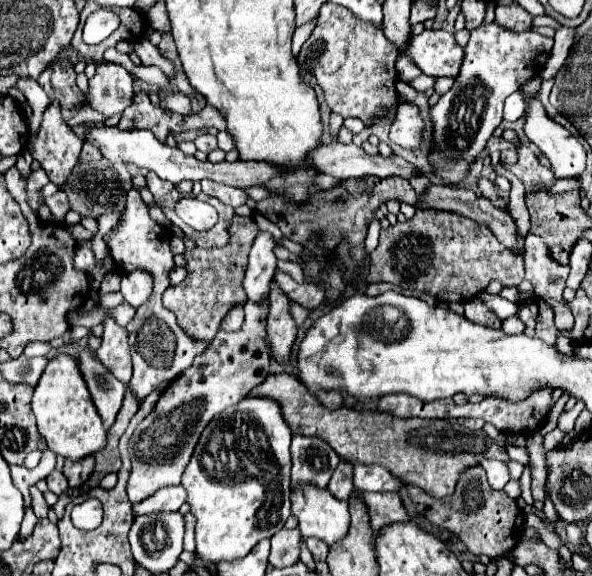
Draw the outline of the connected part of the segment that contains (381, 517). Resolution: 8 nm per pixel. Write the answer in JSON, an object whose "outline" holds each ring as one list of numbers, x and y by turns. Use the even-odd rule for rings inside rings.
{"outline":[[361,492,361,496,367,502,373,530,381,530,395,522,411,520,397,492]]}

